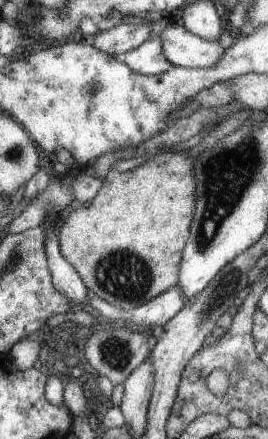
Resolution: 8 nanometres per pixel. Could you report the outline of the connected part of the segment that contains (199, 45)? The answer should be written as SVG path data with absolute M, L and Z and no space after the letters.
M172 24L162 31L162 53L174 66L204 69L214 67L218 61L224 59L227 49L220 41L206 41L203 37L190 33L184 25Z

